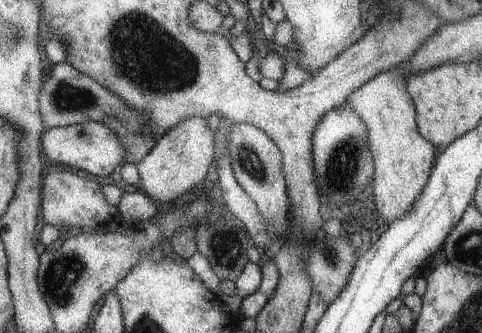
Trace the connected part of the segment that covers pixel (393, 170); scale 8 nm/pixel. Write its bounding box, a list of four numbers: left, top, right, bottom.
[344,65,437,225]

